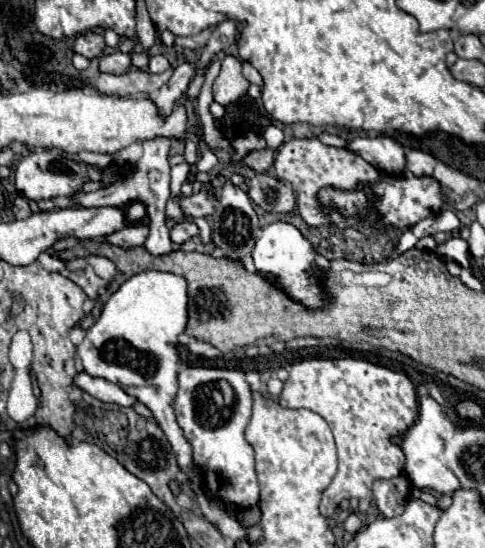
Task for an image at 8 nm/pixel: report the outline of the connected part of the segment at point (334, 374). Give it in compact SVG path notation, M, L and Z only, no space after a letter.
M350 357L340 359L312 358L295 361L285 366L289 373L289 379L283 385L283 393L279 397L279 403L283 407L291 409L311 409L319 413L331 427L335 445L337 445L337 457L339 457L339 469L333 479L333 483L323 491L321 499L321 515L331 517L339 503L343 499L357 497L359 499L359 511L367 511L371 505L371 485L377 479L391 479L403 473L405 469L405 453L399 445L399 439L393 439L397 435L405 435L405 431L415 423L419 413L419 401L417 401L417 387L411 381L411 377L403 371L393 371L365 360Z

